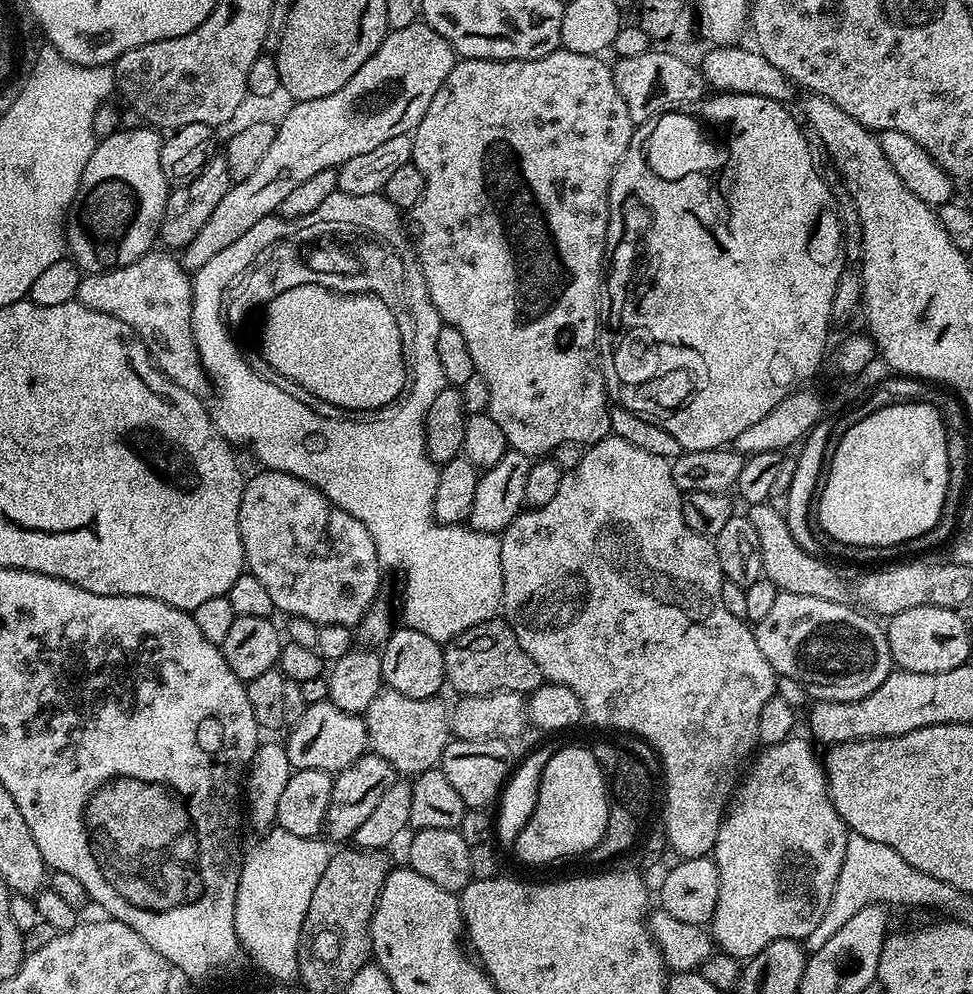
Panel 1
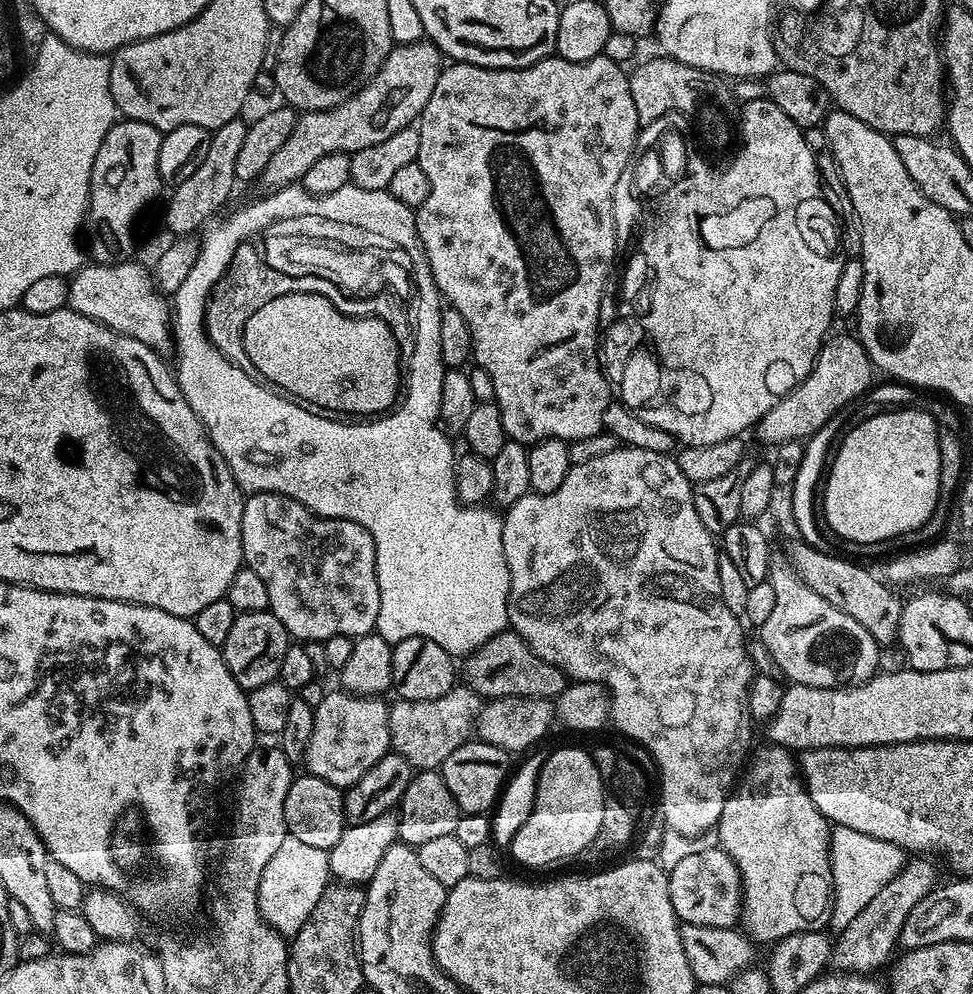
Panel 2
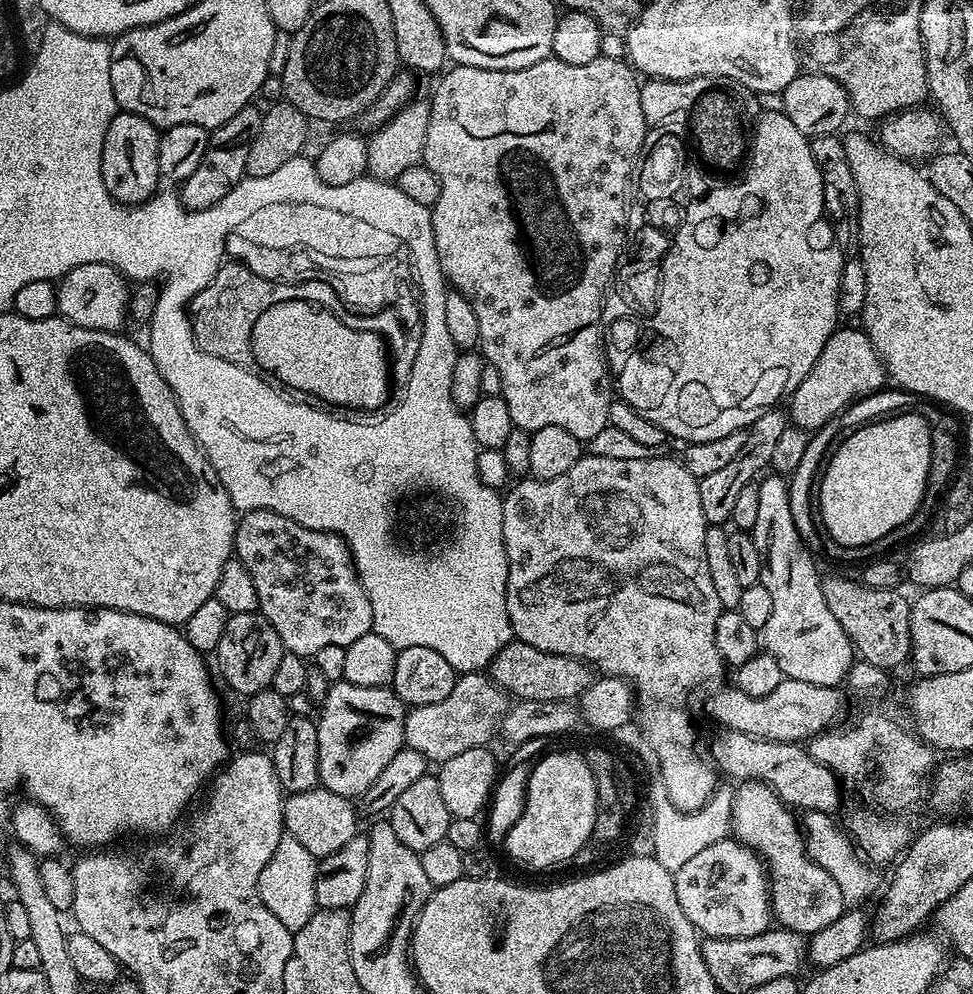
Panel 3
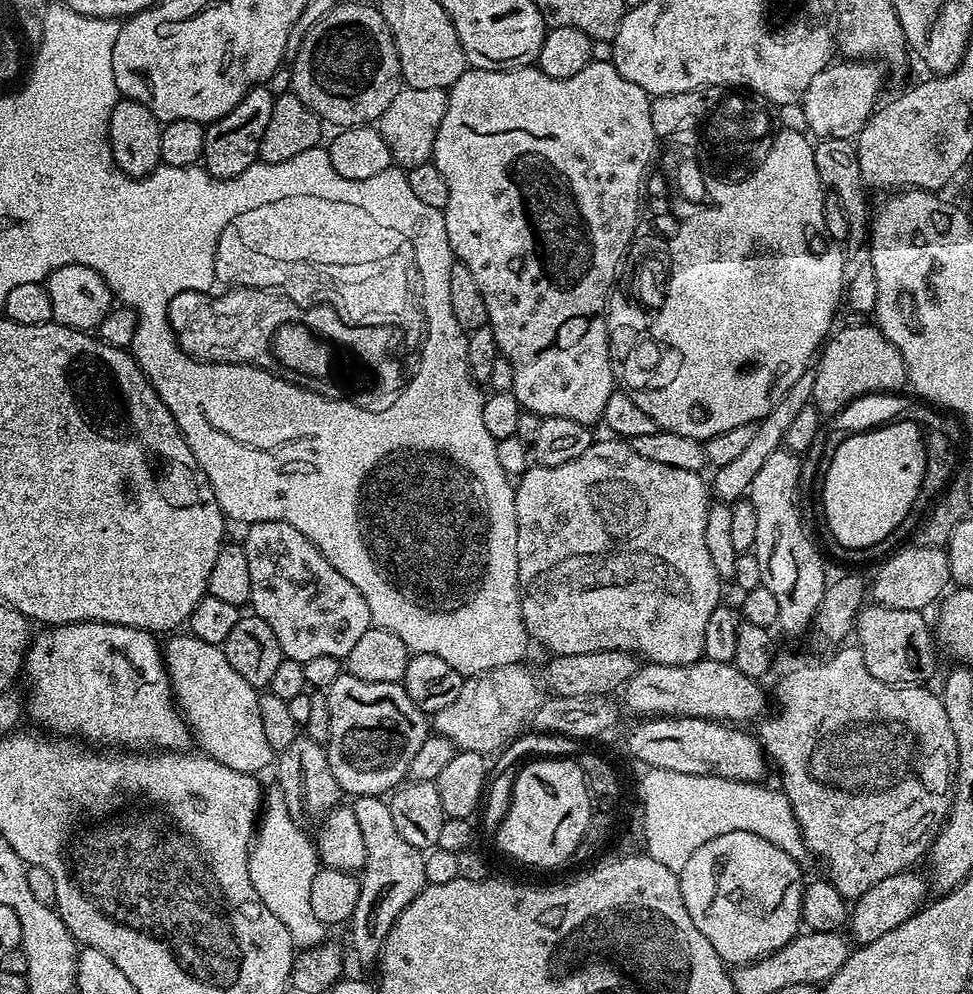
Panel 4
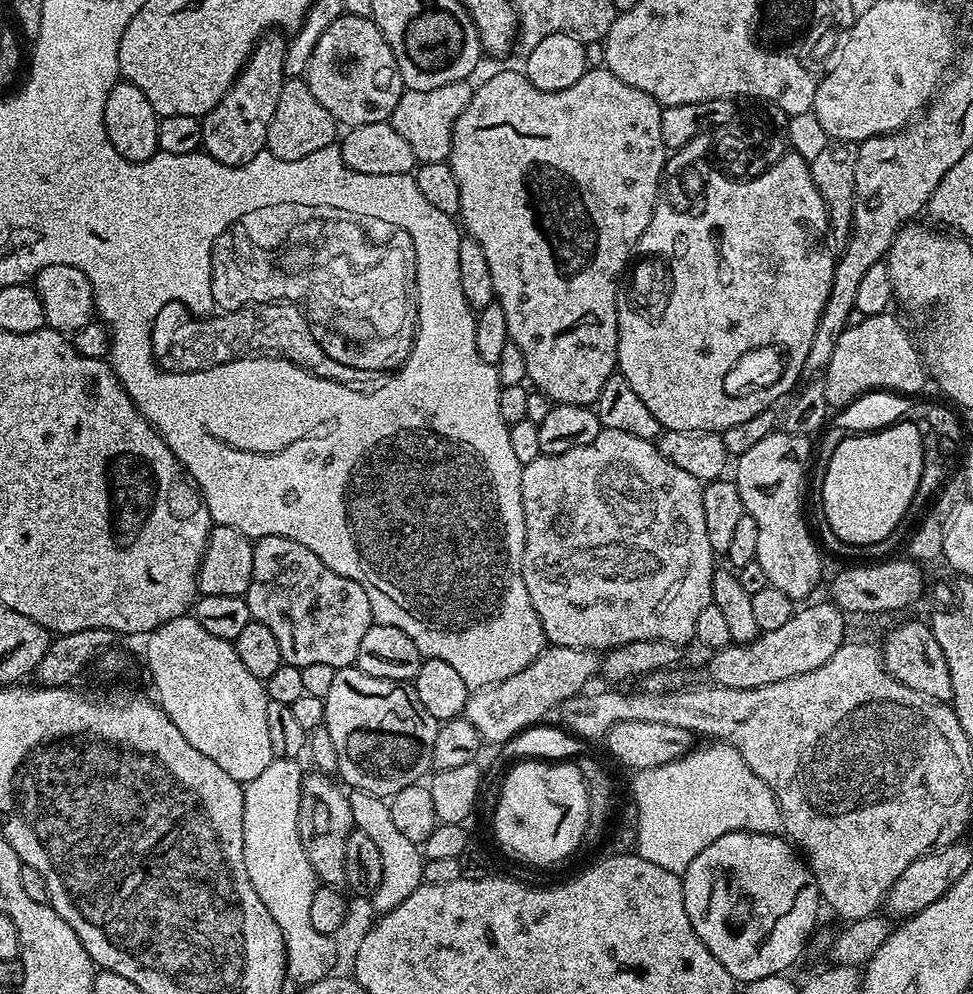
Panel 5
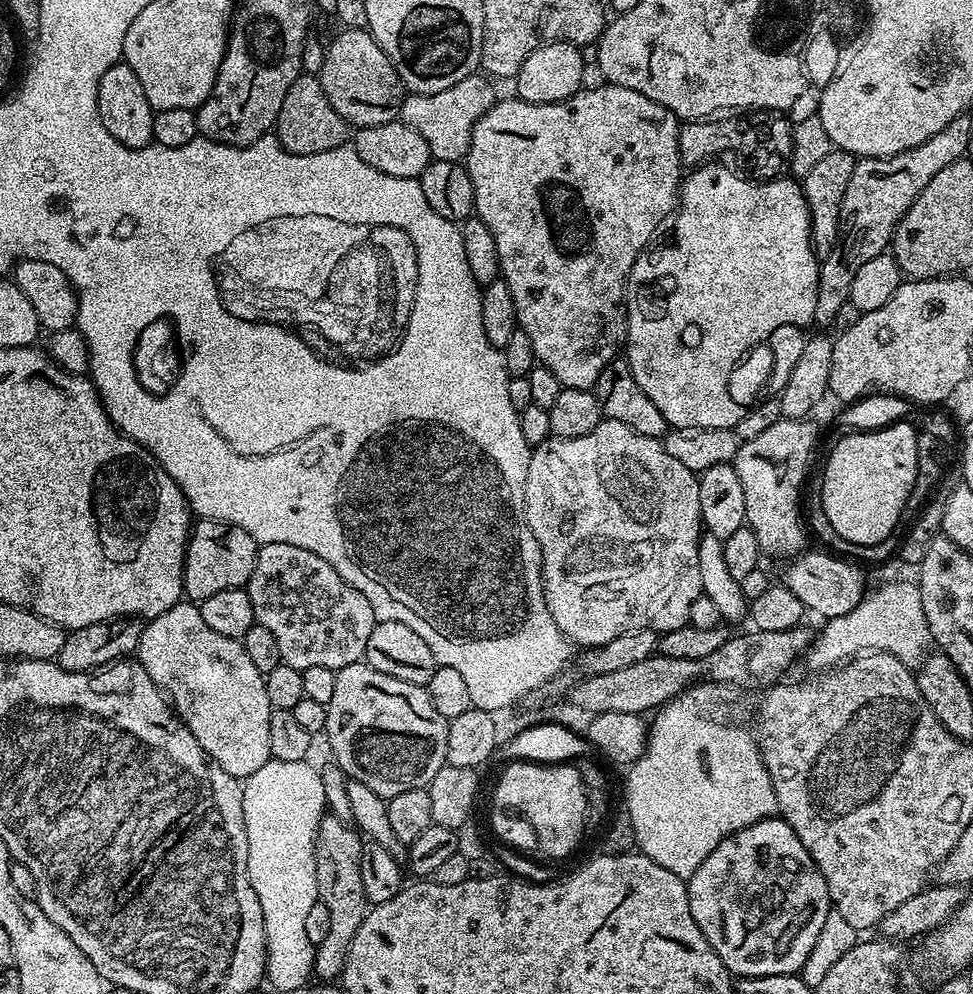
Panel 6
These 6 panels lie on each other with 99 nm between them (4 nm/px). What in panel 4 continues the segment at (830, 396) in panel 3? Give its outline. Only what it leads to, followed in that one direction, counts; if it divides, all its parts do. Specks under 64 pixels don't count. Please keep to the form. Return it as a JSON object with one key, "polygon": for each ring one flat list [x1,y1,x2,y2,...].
{"polygon":[[856,324,841,332,833,331,819,353,812,399,814,407,825,417,835,416,858,396,896,394,903,389,900,387,908,384,908,371,902,362,902,354,880,333,879,328,868,324]]}

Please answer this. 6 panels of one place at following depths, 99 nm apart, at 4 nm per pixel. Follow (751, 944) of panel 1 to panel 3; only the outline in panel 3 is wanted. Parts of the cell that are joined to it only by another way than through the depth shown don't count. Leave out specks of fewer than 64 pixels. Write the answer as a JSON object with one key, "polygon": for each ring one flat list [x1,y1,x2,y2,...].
{"polygon":[[744,782,735,789,731,835,760,857,770,881,775,923,792,932,811,934,830,926,846,911,838,882,813,862,805,849,801,829,792,821,789,805,763,782]]}

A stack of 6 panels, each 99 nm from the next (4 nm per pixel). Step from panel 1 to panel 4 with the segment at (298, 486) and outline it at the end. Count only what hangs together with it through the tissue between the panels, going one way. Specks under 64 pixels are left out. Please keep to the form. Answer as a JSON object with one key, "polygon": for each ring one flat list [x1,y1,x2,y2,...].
{"polygon":[[271,520,249,524,245,532,242,543,250,562,250,608,274,630,283,655,303,665,310,658,347,658,358,638,373,627,366,598,294,526]]}

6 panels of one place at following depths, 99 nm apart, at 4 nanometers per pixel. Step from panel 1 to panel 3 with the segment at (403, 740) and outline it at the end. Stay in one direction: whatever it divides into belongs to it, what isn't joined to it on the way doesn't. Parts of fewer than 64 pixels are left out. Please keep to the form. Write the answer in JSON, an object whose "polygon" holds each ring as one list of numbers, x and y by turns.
{"polygon":[[483,671,465,672,442,702,418,704,407,709,404,718,405,745,418,750,418,754,422,754,428,762,443,762,454,758,454,754,462,754,462,750,485,747,489,743,487,740,497,735,506,711,504,700,505,693]]}

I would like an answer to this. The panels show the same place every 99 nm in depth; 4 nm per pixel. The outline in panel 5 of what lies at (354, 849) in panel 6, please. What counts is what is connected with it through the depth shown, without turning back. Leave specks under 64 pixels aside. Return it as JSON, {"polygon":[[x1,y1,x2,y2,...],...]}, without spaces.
{"polygon":[[312,770,305,775,300,791,298,834,316,879,324,886,340,886,346,881,346,844,354,831,348,792,331,775]]}

